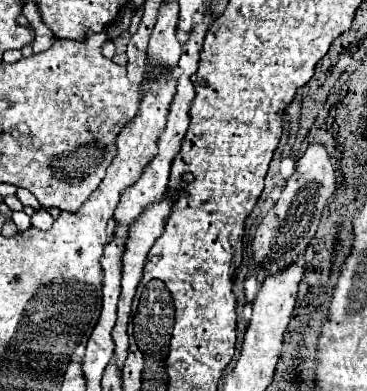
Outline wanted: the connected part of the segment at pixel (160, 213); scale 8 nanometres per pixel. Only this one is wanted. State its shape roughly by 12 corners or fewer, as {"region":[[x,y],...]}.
{"region":[[171,202],[147,208],[131,226],[113,328],[115,358],[127,356],[127,320],[149,248]]}

